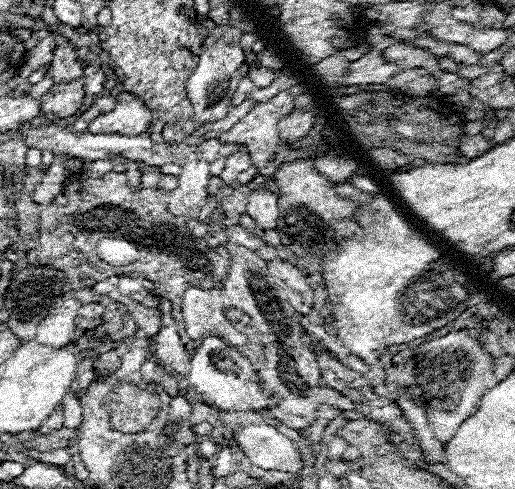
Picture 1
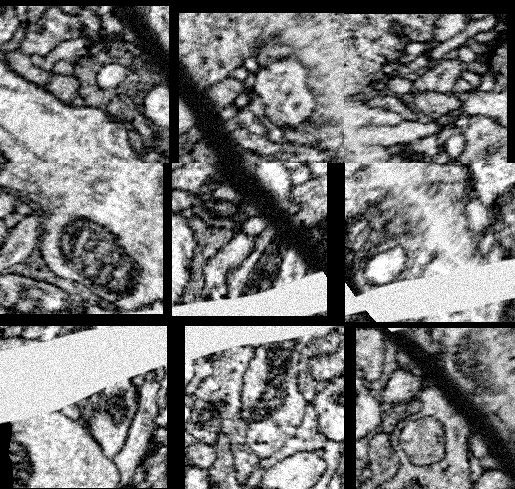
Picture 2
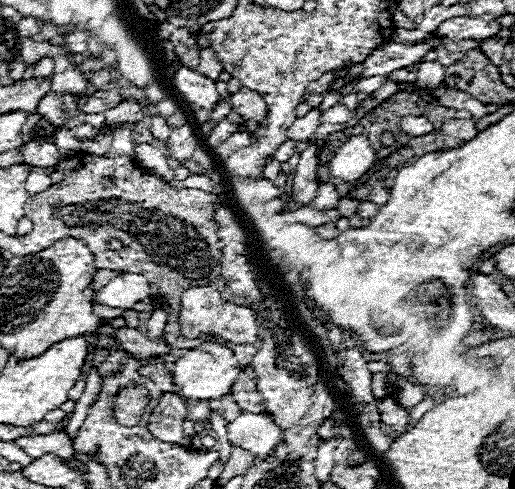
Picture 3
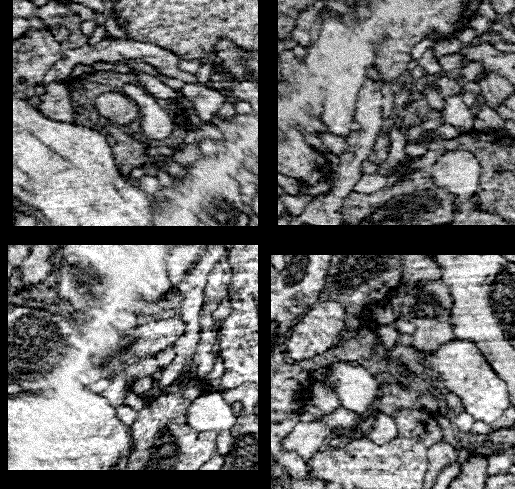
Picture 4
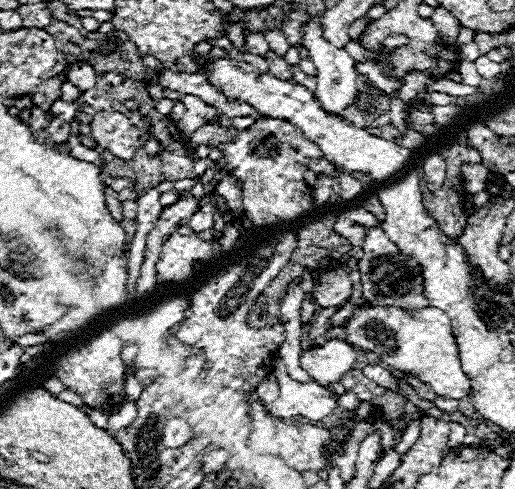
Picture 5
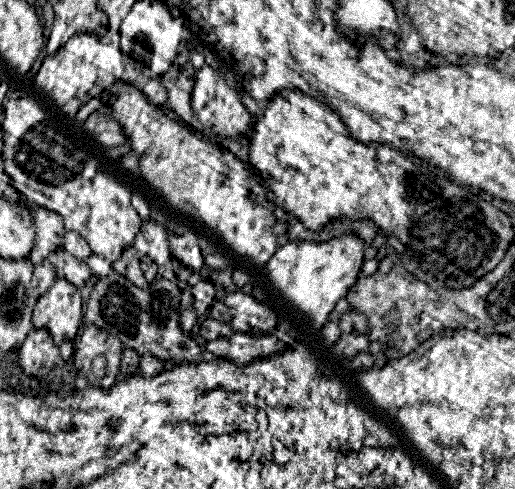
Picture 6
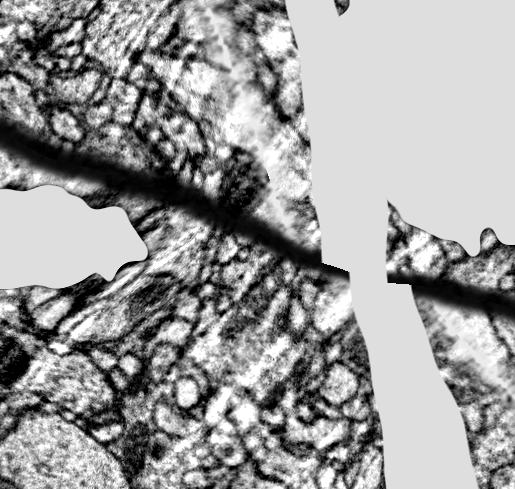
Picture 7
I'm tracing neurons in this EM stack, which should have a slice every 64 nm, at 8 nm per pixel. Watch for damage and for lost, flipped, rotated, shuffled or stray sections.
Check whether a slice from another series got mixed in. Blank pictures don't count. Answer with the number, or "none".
6

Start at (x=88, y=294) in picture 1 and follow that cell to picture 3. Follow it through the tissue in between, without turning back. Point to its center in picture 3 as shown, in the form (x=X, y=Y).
(x=122, y=292)

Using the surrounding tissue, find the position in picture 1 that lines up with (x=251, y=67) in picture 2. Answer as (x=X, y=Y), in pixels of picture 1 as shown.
(x=247, y=39)

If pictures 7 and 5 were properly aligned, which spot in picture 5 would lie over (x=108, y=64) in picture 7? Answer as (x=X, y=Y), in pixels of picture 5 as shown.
(x=137, y=37)

